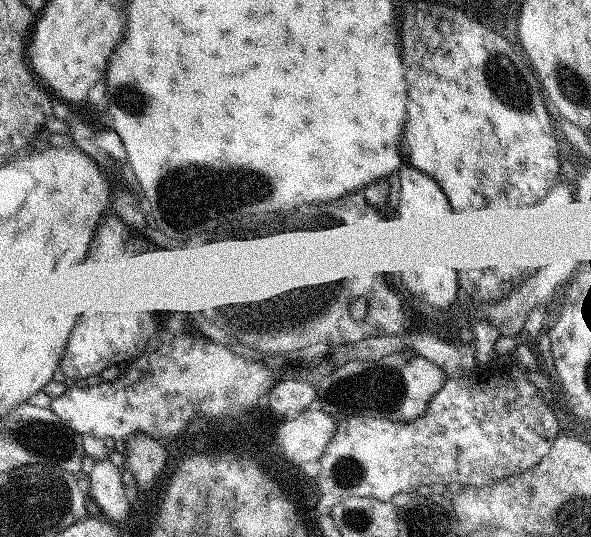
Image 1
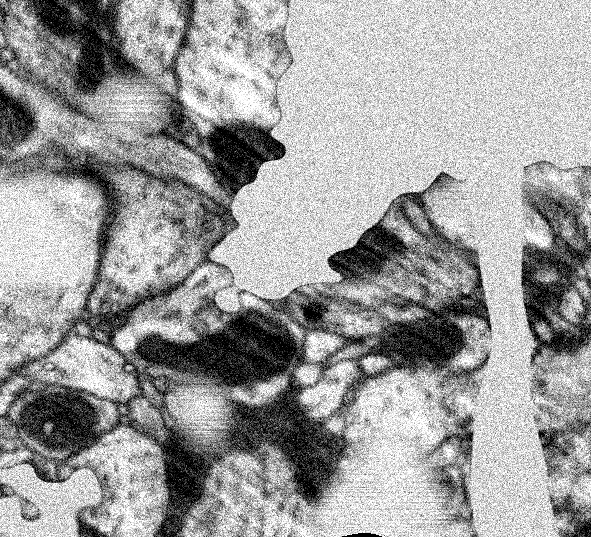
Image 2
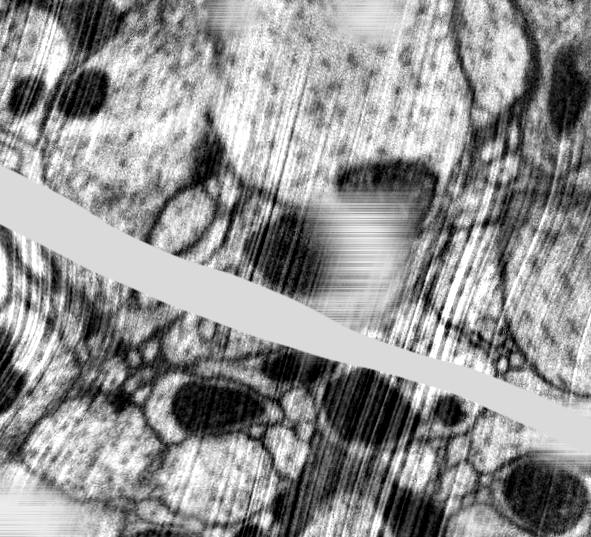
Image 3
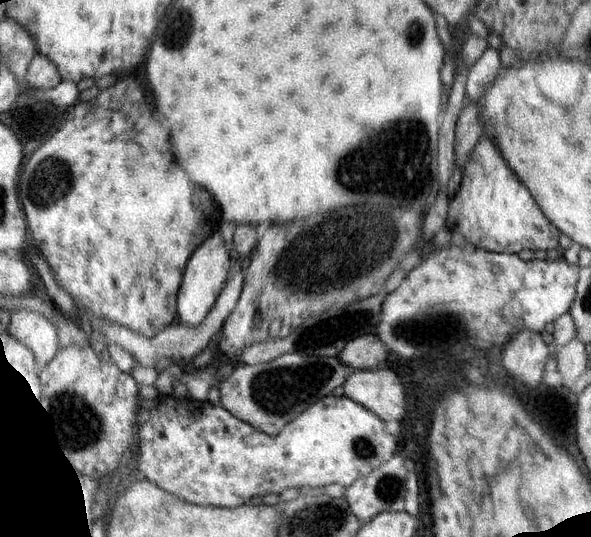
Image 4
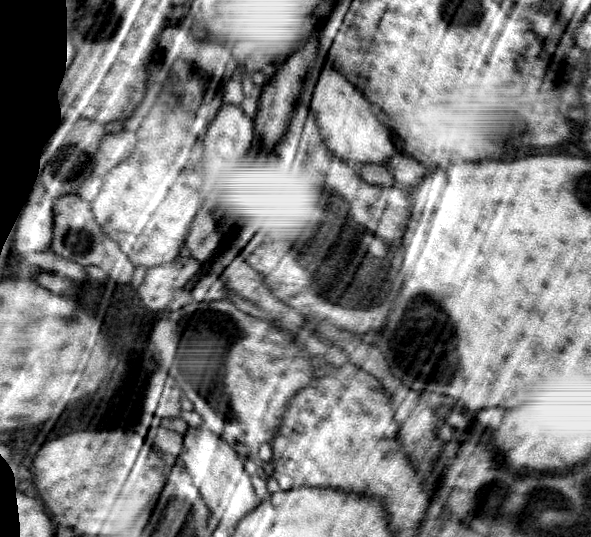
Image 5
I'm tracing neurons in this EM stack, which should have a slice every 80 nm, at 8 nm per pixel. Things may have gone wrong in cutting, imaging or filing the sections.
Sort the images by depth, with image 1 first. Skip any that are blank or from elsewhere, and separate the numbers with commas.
1, 4, 3, 2, 5

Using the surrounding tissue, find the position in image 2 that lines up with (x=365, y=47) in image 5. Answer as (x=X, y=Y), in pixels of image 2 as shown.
(x=567, y=190)

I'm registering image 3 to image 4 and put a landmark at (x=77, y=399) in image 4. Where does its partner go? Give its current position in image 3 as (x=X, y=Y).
(x=4, y=364)

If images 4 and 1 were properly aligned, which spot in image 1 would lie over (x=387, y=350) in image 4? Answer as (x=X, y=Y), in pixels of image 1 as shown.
(x=266, y=412)

